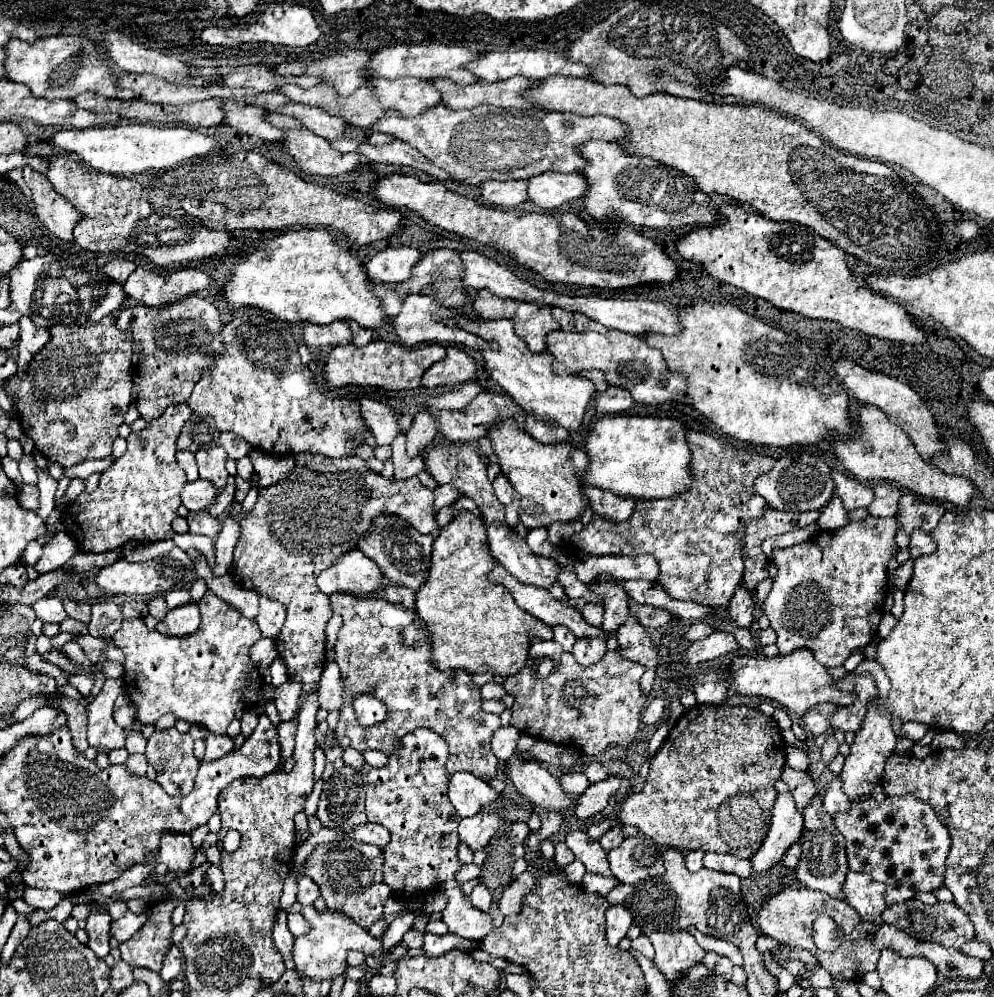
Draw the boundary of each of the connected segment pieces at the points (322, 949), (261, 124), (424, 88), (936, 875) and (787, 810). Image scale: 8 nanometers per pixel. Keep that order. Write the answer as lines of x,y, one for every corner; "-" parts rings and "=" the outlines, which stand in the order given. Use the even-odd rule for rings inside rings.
303,906
301,914
311,924
311,934
295,938
295,944
293,944
293,960
295,960
301,980
303,978
325,980
325,978
337,978
345,974
347,952
351,950
363,952
365,956
375,956
377,952
383,950
383,944
379,938
371,936
367,930
363,930
353,918
349,918
343,912
337,912
337,910
317,912
313,906
=
225,102
225,120
223,124
231,126
235,134
245,134
245,136
257,136
261,140
279,140
283,138
283,130
275,128
265,120
267,112
255,106
245,106
237,102
=
373,78
371,82
367,82
367,86
361,86
351,96
335,94
335,90
329,84
317,84
317,86
307,88
307,90
289,84
289,86
277,88
277,92
285,94
289,100
293,100
297,104
319,106
331,116
343,116
347,124
359,126
359,128
371,128
373,122
377,122
385,114
385,110
397,110
403,116
409,118
409,116
421,114
427,108
433,108
433,106
441,104
441,94
435,90
435,86
431,82
419,80
419,78
395,78
395,80
=
911,794
893,796
883,802
867,798
859,804
851,804
849,812
835,814
833,820
837,830
845,836
849,870
865,872
873,880
883,882
889,906
911,900
917,892
933,892
943,886
951,838
929,804
=
779,794
771,810
771,828
761,848
751,858
751,872
761,874
773,868
789,846
799,840
803,830
803,816
797,812
791,794

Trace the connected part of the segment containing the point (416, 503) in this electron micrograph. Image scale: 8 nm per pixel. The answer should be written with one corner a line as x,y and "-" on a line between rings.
295,466
295,470
291,472
289,478
285,478
283,482
279,482
275,486
265,488
259,494
253,512
243,522
239,522
241,536
235,546
231,576
235,580
241,580
241,578
255,580
255,590
259,594
285,604
287,620
285,620
279,636
275,638
275,646
277,646
279,658
287,666
289,678
293,682
303,682
303,694
299,696
299,708
303,706
307,694
311,694
315,690
315,686
319,686
319,676
325,666
325,626
327,626
329,618
333,616
329,596
321,594
315,584
319,572
323,572
325,568
335,564
339,560
339,556
343,556
345,552
355,548
359,542
359,536
369,528
371,518
377,514
387,512
387,514
401,516
407,522
411,522
411,526
415,526
419,532
433,534
435,530
439,530
437,520
435,520
437,510
433,508
433,500
435,500
435,490
425,488
417,476
407,478
407,480
389,480
375,472
367,472
367,474
355,472
353,476
347,472
317,474
305,466

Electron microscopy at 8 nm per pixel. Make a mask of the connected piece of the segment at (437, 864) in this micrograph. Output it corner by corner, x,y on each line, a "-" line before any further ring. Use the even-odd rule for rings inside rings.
419,728
395,742
389,762
383,768
363,764
361,778
367,790
367,818
369,822
377,822
391,832
391,842
383,848
383,876
395,896
407,902
419,894
425,896
431,894
431,890
443,888
449,900
443,910
443,922
449,926
449,932
461,938
483,940
493,930
491,916
475,910
453,878
461,868
461,862
457,860
457,826
461,818
455,814
455,808
447,798
447,754
447,742
443,742
439,734
-
437,880
441,880
441,884
435,884

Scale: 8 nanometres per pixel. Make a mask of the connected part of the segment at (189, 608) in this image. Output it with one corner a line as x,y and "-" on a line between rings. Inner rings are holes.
189,602
169,610
155,630
165,636
187,636
199,628
199,622
201,622
199,606
195,602

